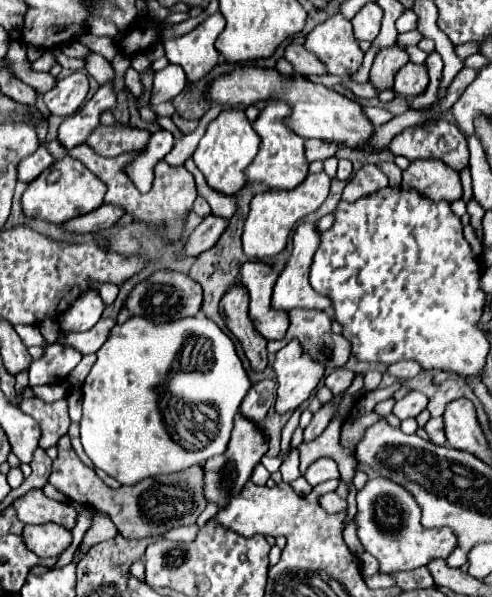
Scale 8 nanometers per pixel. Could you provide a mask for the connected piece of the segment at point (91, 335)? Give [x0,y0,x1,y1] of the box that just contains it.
[56,318,116,354]

